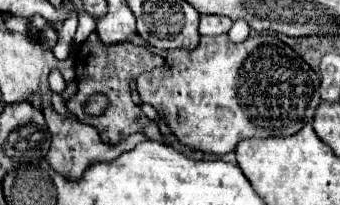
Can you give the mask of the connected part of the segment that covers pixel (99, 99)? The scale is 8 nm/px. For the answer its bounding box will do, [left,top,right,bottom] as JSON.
[85,94,107,116]

